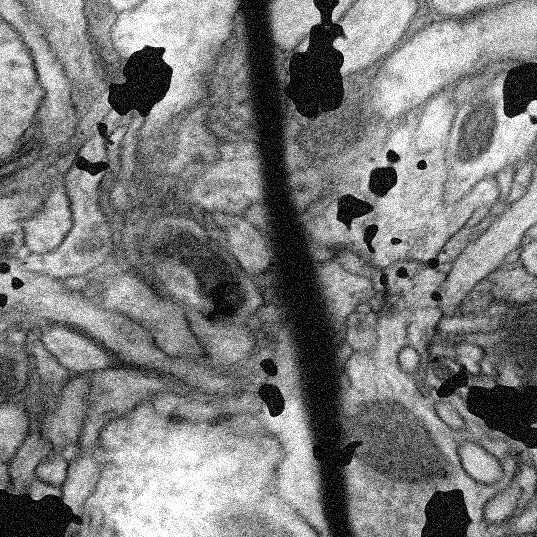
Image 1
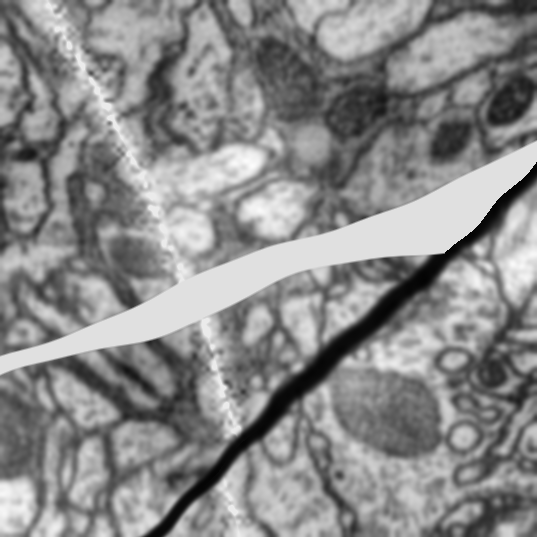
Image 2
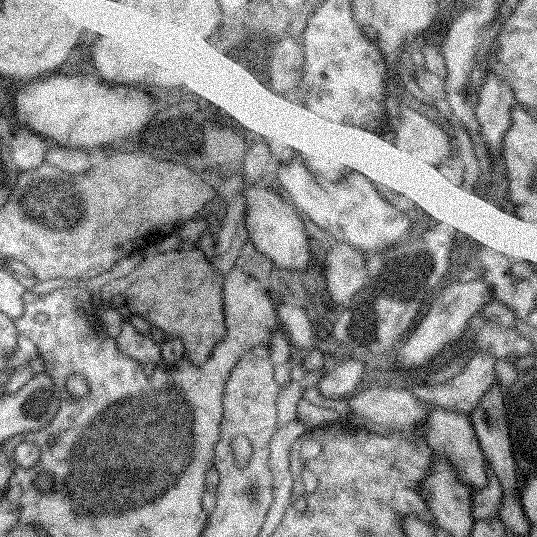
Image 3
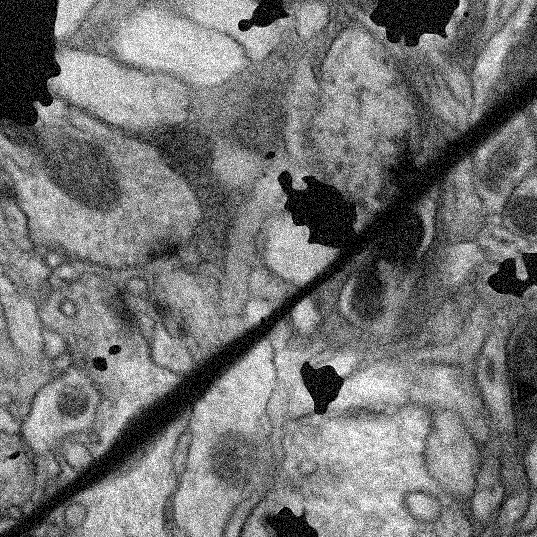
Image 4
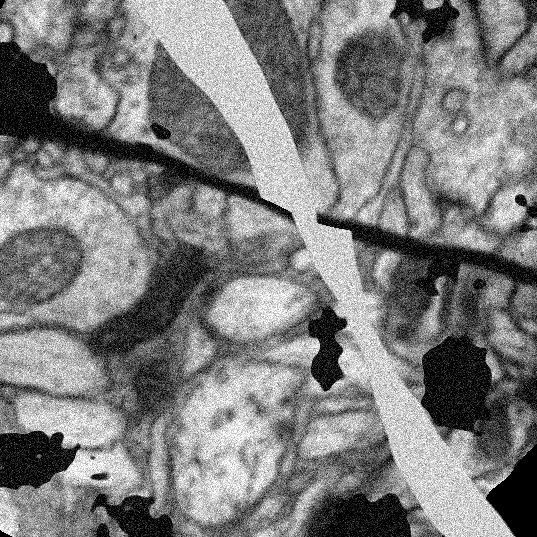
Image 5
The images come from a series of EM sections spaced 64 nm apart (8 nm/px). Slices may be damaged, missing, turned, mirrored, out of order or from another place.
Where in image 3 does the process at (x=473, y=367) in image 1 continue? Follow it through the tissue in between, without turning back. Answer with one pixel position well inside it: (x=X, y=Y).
(x=20, y=376)

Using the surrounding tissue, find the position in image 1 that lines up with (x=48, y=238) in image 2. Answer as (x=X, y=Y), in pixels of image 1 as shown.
(x=68, y=250)

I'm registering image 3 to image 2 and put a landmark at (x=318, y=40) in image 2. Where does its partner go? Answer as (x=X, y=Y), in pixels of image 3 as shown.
(x=214, y=20)

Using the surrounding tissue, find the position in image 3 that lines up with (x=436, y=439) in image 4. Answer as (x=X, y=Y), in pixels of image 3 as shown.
(x=433, y=471)

